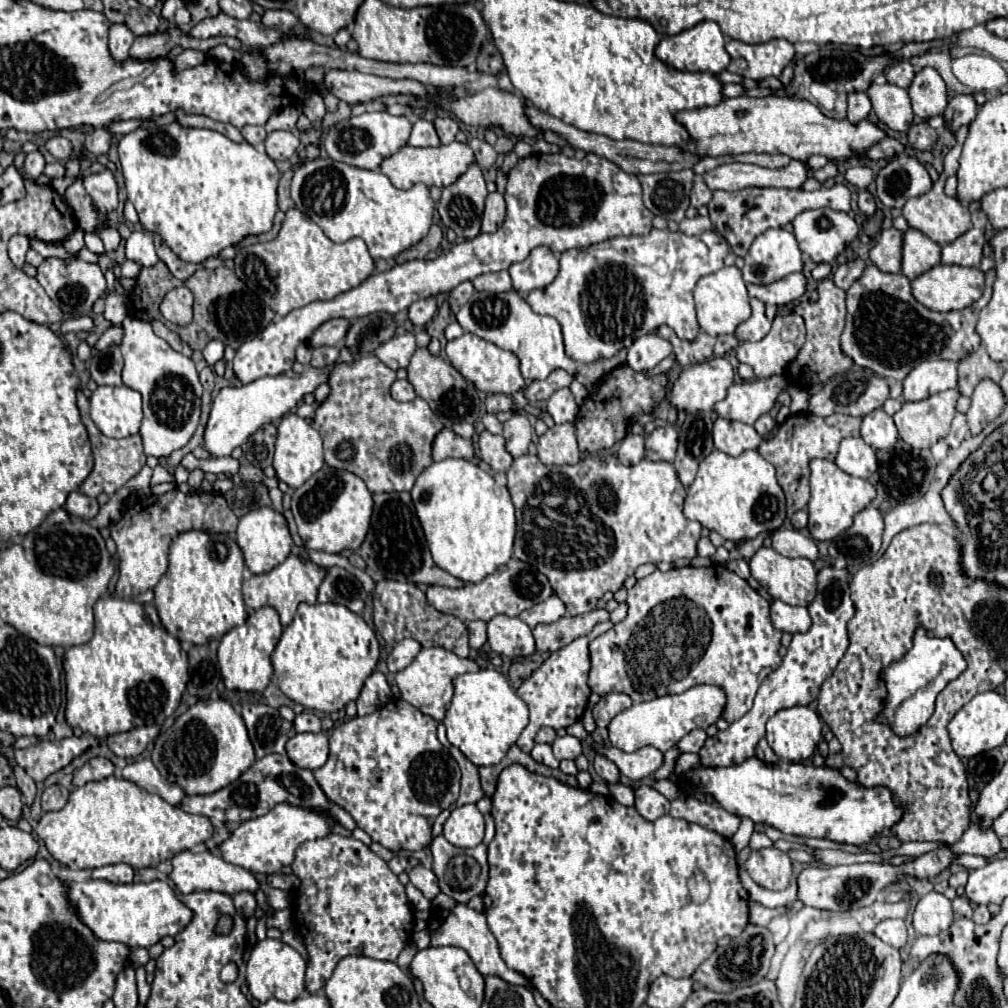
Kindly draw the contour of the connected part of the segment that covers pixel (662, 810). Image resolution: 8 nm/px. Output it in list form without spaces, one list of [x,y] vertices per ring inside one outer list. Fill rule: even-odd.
[[[641,785],[635,789],[635,809],[647,821],[655,821],[661,815],[669,813],[669,801],[659,791],[655,791],[653,787]]]

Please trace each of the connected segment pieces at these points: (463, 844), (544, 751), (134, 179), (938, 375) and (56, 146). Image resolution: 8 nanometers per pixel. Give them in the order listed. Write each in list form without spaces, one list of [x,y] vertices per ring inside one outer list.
[[[475,805],[455,807],[443,825],[443,837],[461,849],[477,847],[483,841],[485,821]]]
[[[535,745],[533,751],[531,751],[531,757],[537,761],[537,763],[543,763],[547,767],[553,767],[557,769],[559,767],[559,761],[555,759],[553,751],[551,751],[551,745]]]
[[[169,123],[155,129],[135,129],[119,141],[119,161],[125,179],[127,199],[135,205],[143,229],[161,235],[161,239],[187,263],[203,263],[219,255],[225,247],[239,243],[247,235],[271,231],[277,213],[279,169],[267,155],[265,139],[261,143],[235,143],[219,131],[189,129]]]
[[[925,361],[903,379],[903,399],[921,401],[933,393],[957,387],[955,361]]]
[[[55,135],[51,137],[47,143],[45,143],[47,151],[55,157],[55,159],[69,159],[71,153],[73,153],[73,147],[71,147],[71,141],[61,137],[61,135]]]

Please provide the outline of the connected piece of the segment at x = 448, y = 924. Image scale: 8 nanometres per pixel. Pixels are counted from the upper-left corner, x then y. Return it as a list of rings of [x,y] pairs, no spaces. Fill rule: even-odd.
[[[461,903],[457,907],[449,909],[449,911],[445,911],[445,909],[433,909],[433,915],[429,919],[429,933],[431,933],[431,945],[433,947],[453,945],[453,947],[465,949],[471,955],[471,959],[477,965],[477,969],[479,969],[481,975],[485,975],[485,977],[487,975],[497,975],[497,977],[501,977],[501,979],[505,979],[505,981],[509,981],[513,985],[529,985],[529,981],[525,979],[525,975],[509,969],[505,965],[505,961],[501,959],[501,955],[499,955],[499,943],[493,937],[493,933],[489,931],[483,913],[479,913],[475,909],[469,909],[467,905],[461,905]]]

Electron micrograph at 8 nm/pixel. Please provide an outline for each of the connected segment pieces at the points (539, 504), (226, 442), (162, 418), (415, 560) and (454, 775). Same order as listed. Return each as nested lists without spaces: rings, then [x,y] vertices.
[[[611,453],[599,457],[585,457],[575,465],[547,467],[539,457],[523,455],[513,461],[507,471],[507,487],[517,511],[517,537],[515,537],[515,557],[533,565],[541,571],[557,597],[567,607],[569,615],[583,615],[593,611],[597,601],[607,591],[617,591],[623,581],[635,573],[643,563],[677,561],[681,557],[697,555],[697,541],[701,537],[701,523],[689,521],[683,515],[685,487],[681,485],[673,463],[643,459],[635,467],[625,467]]]
[[[307,367],[307,371],[297,377],[275,375],[275,377],[261,377],[241,387],[223,387],[211,405],[211,423],[207,421],[207,427],[205,427],[203,449],[213,459],[231,455],[231,451],[243,445],[261,425],[279,421],[289,411],[295,411],[295,407],[301,403],[305,393],[313,393],[319,383],[327,381],[331,369],[333,367],[325,367],[325,369]]]
[[[125,317],[121,325],[125,329],[121,343],[121,353],[125,359],[123,383],[139,391],[143,397],[143,451],[145,455],[153,457],[167,457],[175,449],[187,445],[187,441],[195,433],[201,415],[203,385],[199,383],[199,375],[191,357],[173,351],[167,341],[153,333],[151,323]]]
[[[377,493],[373,495],[375,507],[371,517],[371,529],[359,549],[359,555],[367,563],[367,571],[375,577],[397,579],[409,583],[425,583],[425,585],[443,585],[443,587],[463,587],[465,581],[457,581],[457,577],[439,569],[429,553],[421,523],[415,515],[415,507],[409,493]]]
[[[393,699],[377,713],[365,717],[353,717],[343,725],[335,727],[329,735],[329,759],[323,767],[315,769],[315,779],[325,791],[325,795],[341,805],[355,819],[357,827],[391,851],[419,851],[431,843],[431,827],[435,817],[447,809],[459,797],[459,779],[461,771],[457,761],[437,739],[437,721],[429,715],[423,715],[419,709],[407,701]]]

